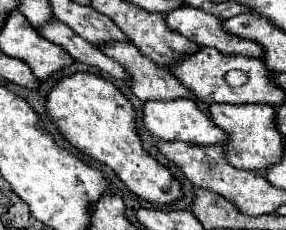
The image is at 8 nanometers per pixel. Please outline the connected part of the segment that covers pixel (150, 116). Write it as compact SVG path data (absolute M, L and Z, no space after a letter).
M175 98L175 100L149 100L143 104L143 126L145 130L159 138L159 140L181 140L181 142L189 142L189 144L219 144L227 140L227 134L223 134L223 130L219 130L209 116L199 110L199 106L191 100L191 98Z

